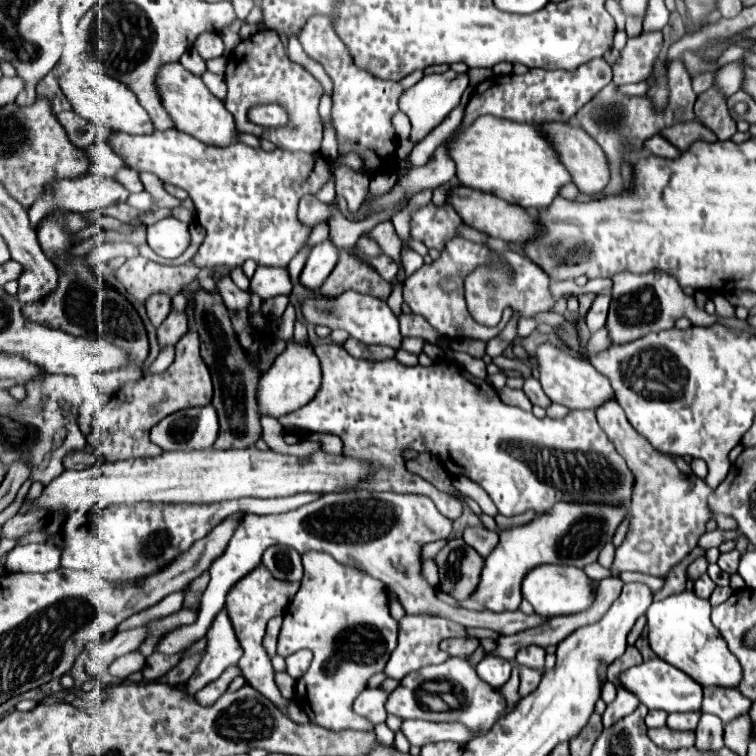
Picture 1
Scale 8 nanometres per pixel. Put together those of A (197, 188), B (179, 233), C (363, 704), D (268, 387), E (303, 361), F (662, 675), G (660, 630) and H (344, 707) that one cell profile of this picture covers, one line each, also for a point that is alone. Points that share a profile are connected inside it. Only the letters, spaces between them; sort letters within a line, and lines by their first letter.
A
B
C
D E
F
G
H

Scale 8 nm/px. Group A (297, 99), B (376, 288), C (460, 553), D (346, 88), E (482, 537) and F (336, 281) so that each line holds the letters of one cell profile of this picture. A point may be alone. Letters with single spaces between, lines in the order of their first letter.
A
B F
C
D
E

